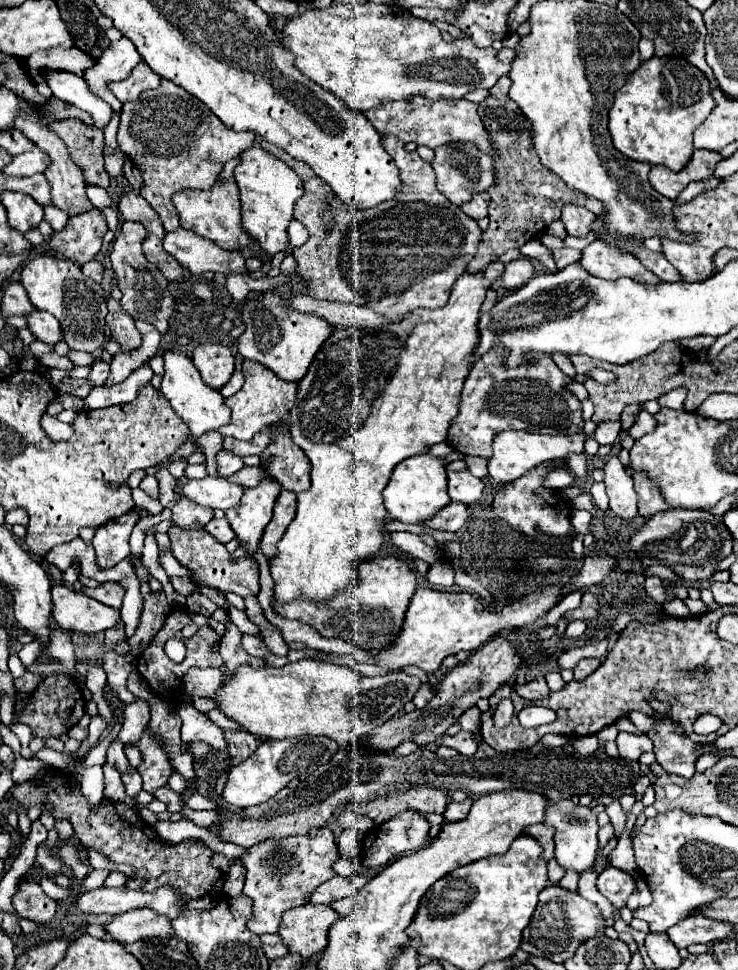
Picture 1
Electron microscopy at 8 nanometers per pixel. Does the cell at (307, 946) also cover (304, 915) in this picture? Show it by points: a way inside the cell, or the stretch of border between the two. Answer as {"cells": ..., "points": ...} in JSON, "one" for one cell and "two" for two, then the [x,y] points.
{"cells":"one","points":[[304,931]]}

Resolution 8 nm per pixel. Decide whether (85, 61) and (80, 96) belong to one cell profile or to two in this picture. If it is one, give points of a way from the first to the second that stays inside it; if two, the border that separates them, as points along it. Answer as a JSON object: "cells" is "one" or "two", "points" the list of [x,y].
{"cells":"two","points":[[41,81],[41,73],[44,69],[72,72],[83,77]]}

